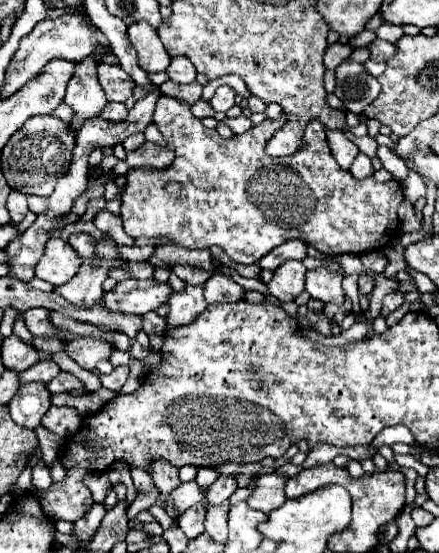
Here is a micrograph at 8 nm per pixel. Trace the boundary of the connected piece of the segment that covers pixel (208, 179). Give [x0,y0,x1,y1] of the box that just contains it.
[121,95,403,265]

